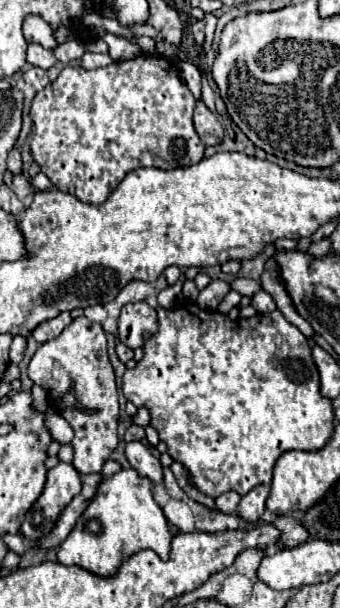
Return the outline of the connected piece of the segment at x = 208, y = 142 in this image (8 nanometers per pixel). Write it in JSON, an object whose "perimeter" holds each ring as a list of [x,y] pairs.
{"perimeter":[[[197,102],[195,106],[195,130],[205,146],[215,146],[223,140],[223,126],[203,102]]]}

